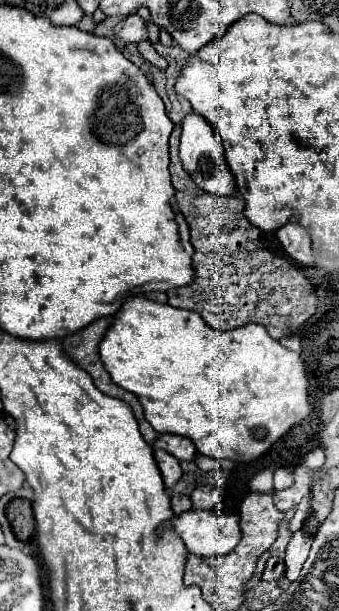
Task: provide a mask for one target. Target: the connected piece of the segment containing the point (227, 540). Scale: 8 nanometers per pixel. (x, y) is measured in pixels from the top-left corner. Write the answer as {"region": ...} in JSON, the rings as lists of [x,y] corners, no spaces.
{"region":[[[186,511],[174,517],[172,525],[190,553],[200,557],[228,555],[241,539],[238,513],[220,511]]]}

